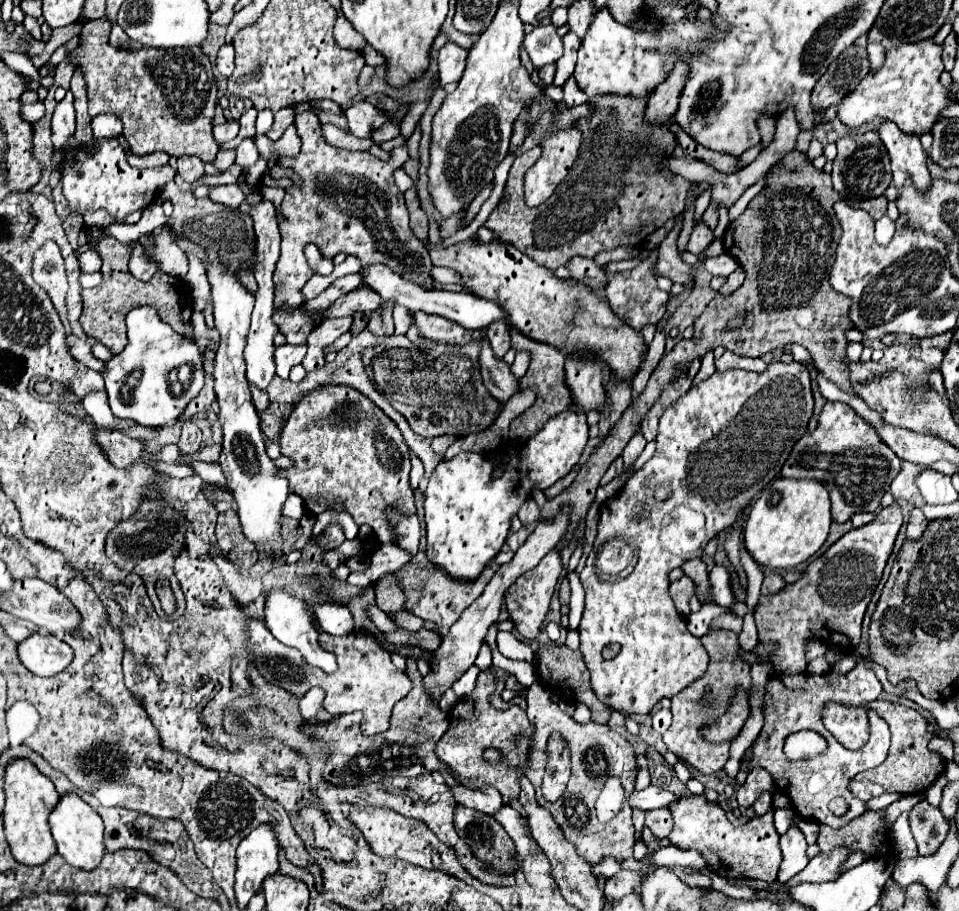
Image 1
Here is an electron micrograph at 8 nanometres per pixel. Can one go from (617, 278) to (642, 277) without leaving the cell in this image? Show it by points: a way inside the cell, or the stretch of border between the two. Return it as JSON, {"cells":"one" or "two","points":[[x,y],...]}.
{"cells":"one","points":[[631,282]]}

